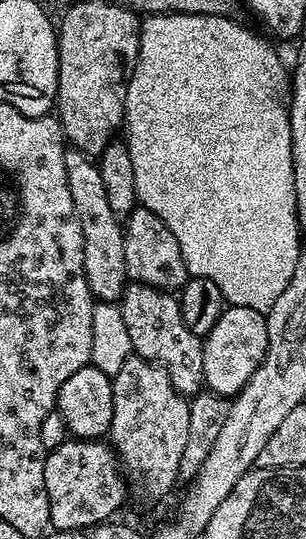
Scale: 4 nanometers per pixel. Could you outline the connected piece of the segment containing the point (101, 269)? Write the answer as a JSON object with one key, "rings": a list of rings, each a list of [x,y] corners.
{"rings":[[[65,148],[66,183],[70,187],[70,199],[74,199],[74,211],[78,215],[78,227],[84,236],[84,274],[96,301],[119,302],[130,284],[126,271],[126,247],[121,218],[111,210],[102,184],[100,166],[80,149]]]}

